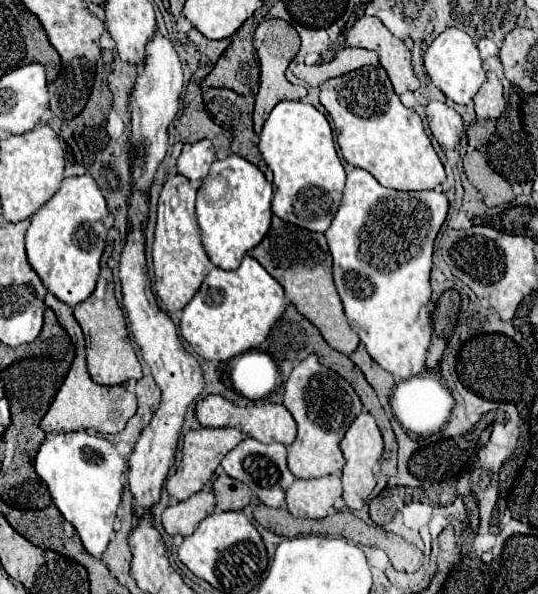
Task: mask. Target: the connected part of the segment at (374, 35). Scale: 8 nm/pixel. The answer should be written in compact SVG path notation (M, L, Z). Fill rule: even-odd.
M361 17L349 29L347 43L351 47L371 49L379 55L379 61L387 71L397 95L415 91L419 87L419 79L411 67L409 49L377 17Z

